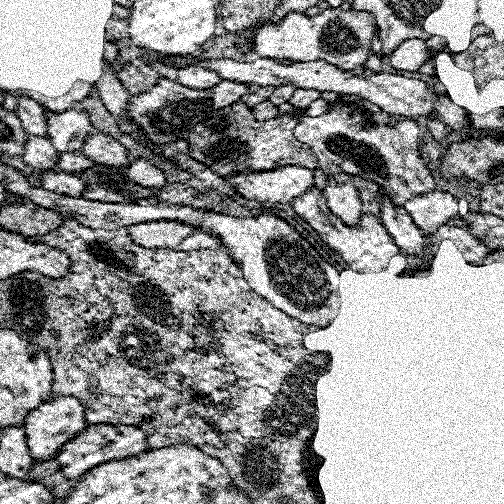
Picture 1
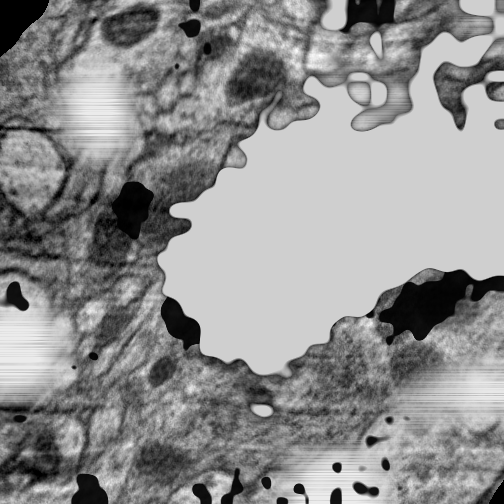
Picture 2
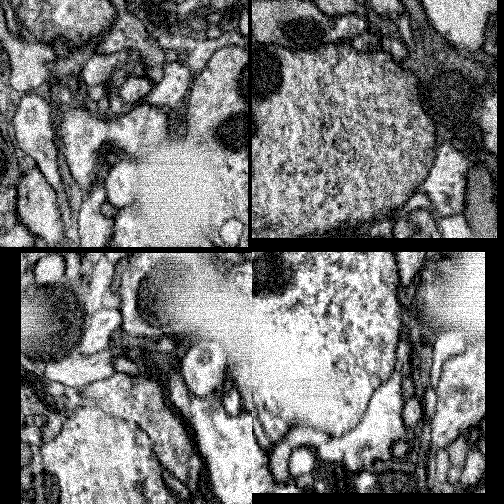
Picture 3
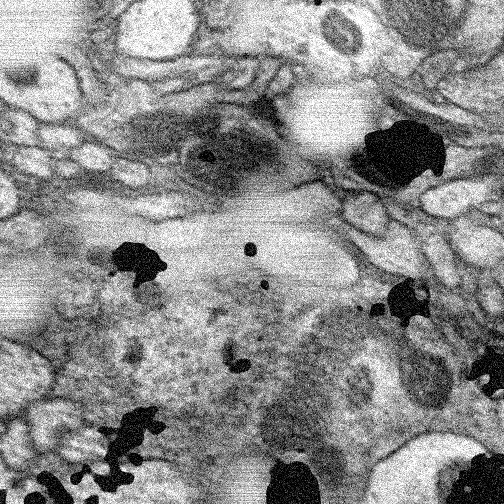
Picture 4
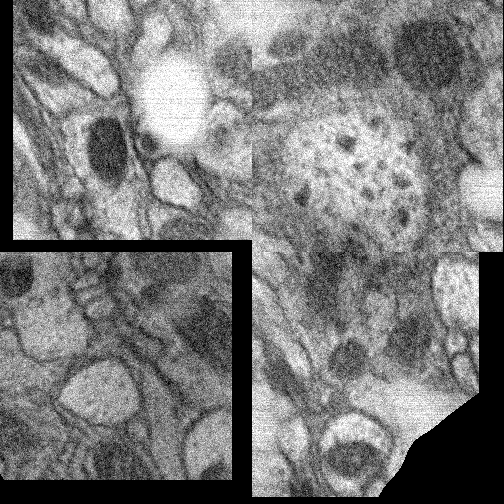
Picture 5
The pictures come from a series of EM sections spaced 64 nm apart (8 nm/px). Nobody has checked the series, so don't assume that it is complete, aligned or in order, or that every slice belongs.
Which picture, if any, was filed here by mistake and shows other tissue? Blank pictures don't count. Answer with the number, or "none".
3

